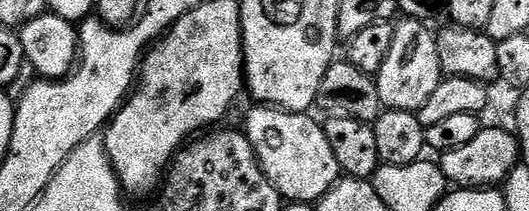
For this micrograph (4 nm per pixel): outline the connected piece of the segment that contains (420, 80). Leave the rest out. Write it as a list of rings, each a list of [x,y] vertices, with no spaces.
[[[405,17],[394,32],[394,42],[382,63],[382,68],[374,75],[381,107],[390,110],[418,111],[438,88],[442,81],[438,64],[438,44],[436,34],[428,31],[423,21]]]

